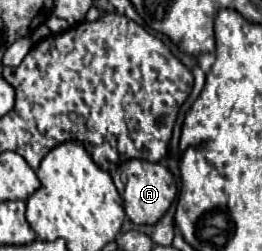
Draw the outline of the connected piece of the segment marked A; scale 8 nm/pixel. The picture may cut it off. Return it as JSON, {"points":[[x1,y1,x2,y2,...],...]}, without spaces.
{"points":[[135,159,135,161,121,163,113,175,113,183,123,199,127,217,135,225,155,225,169,211,177,195,177,183,173,175,161,163,151,163,151,161]]}

